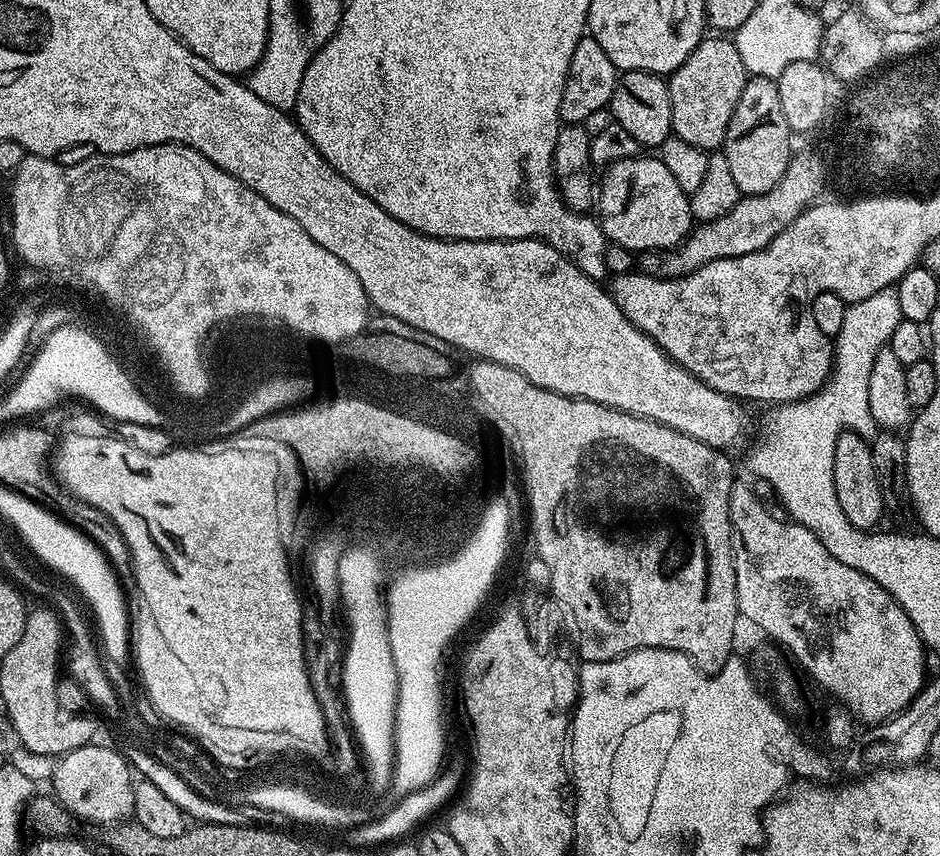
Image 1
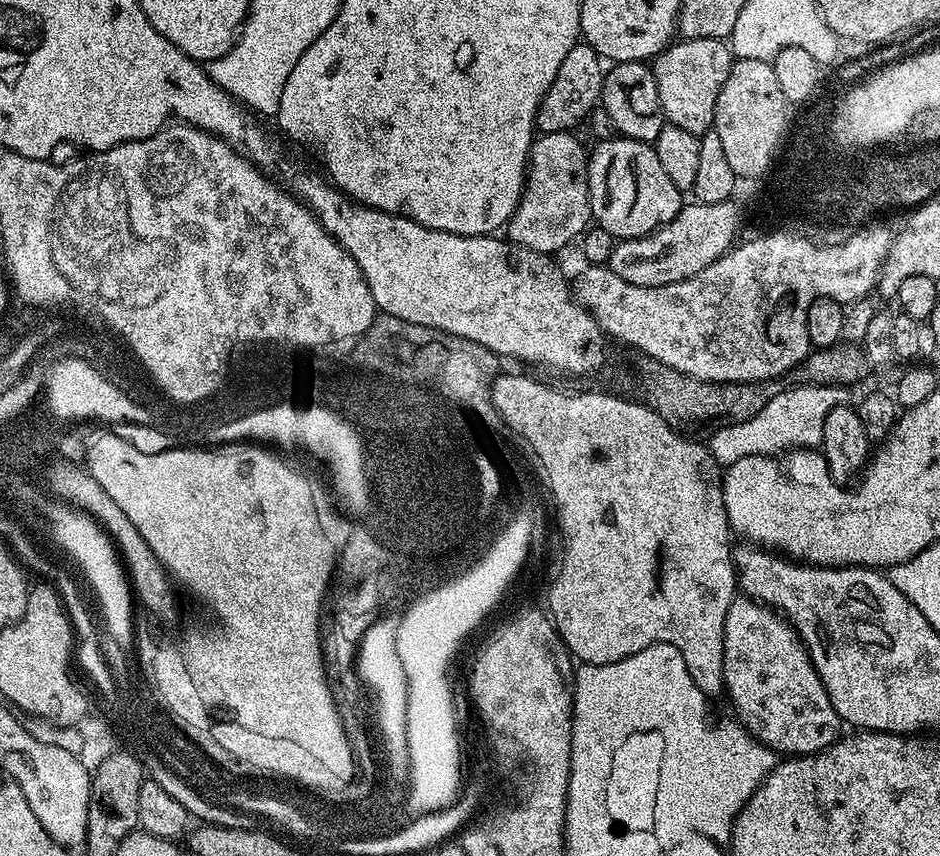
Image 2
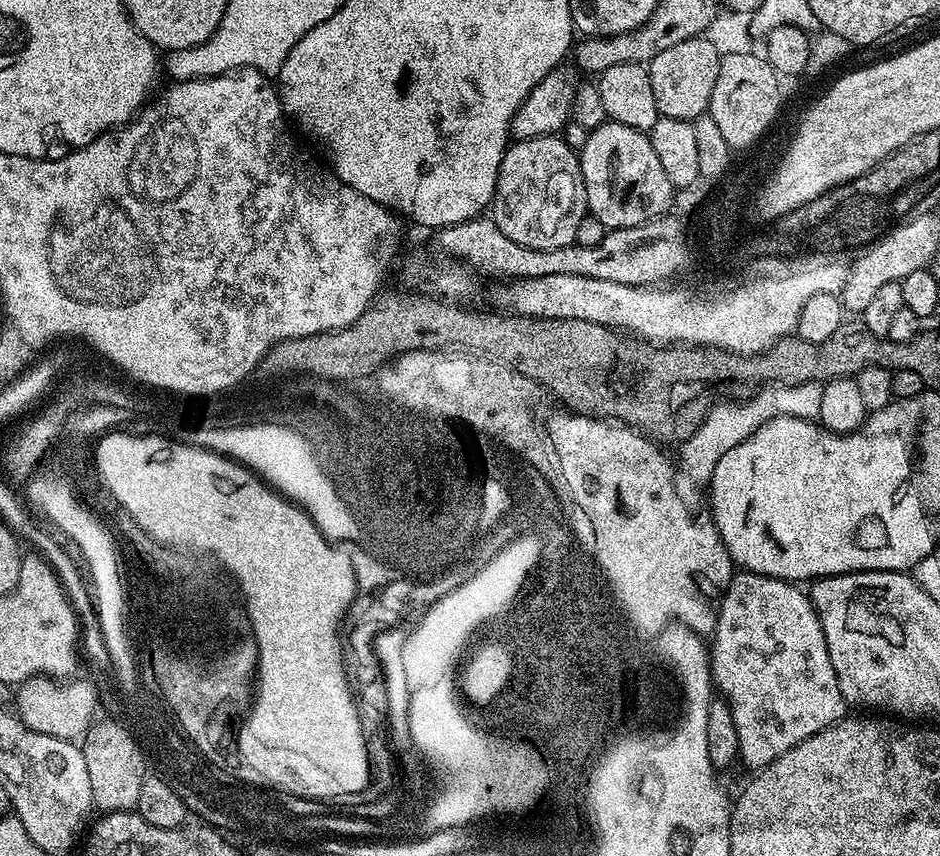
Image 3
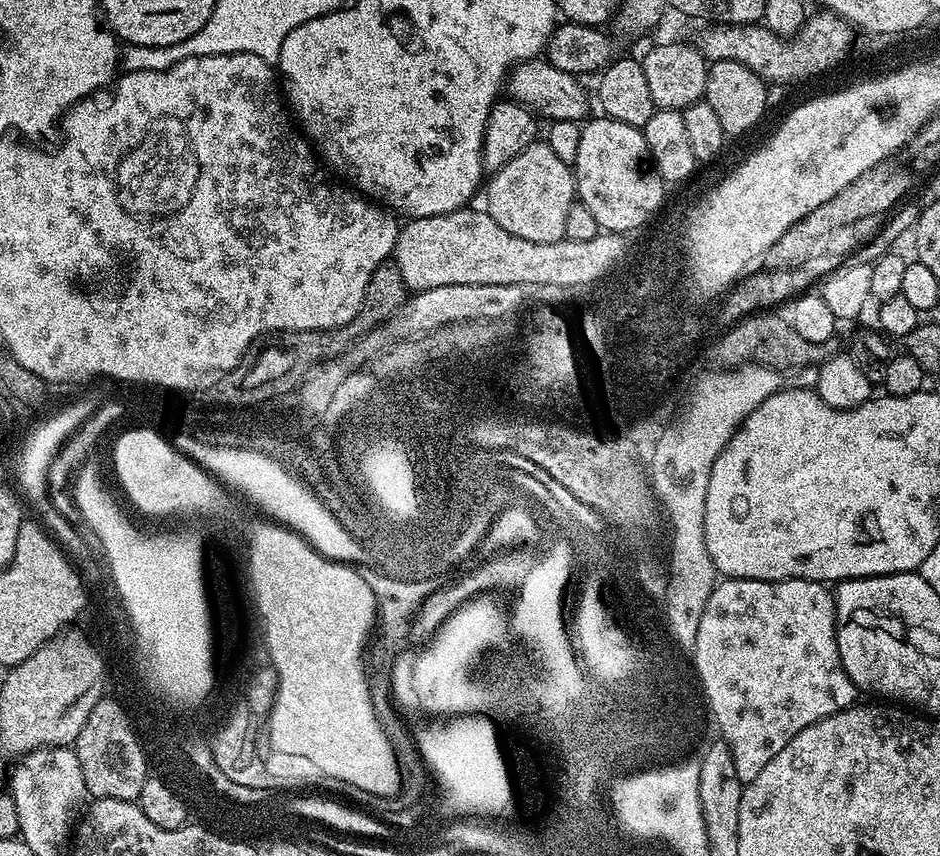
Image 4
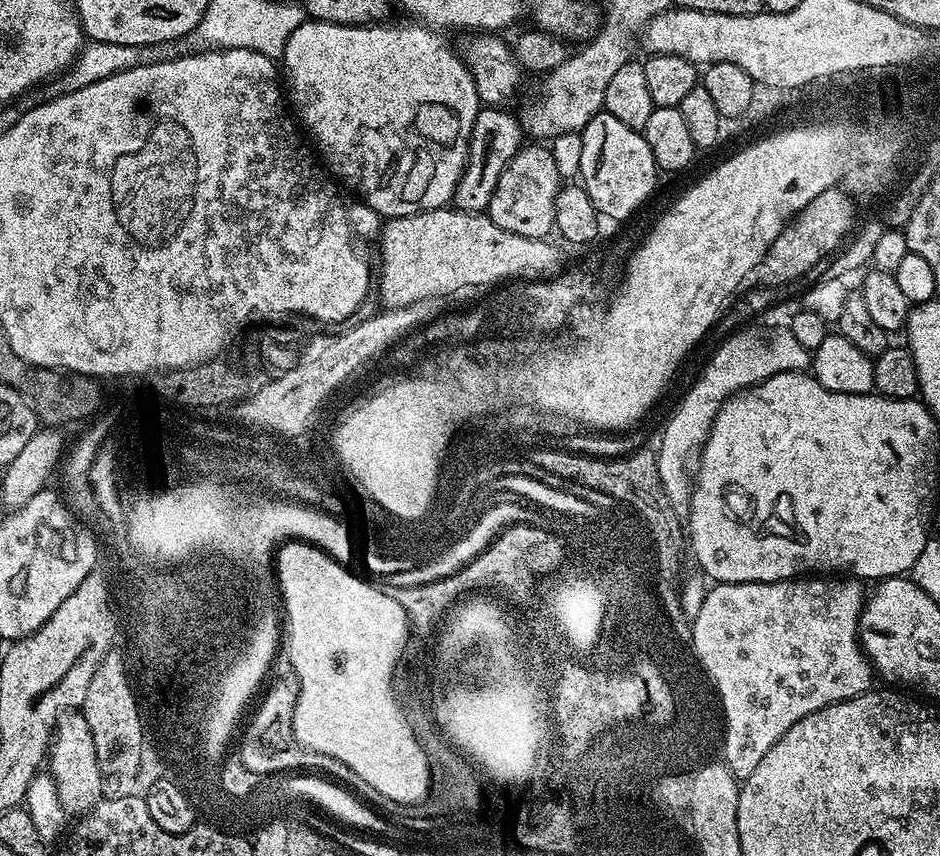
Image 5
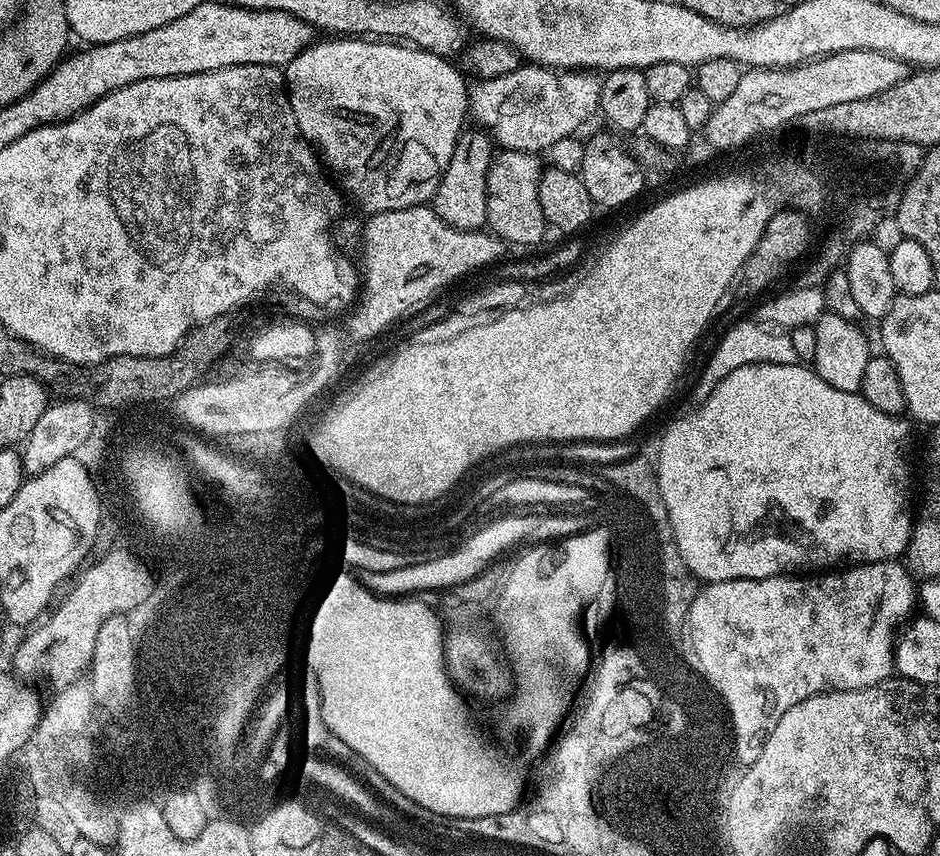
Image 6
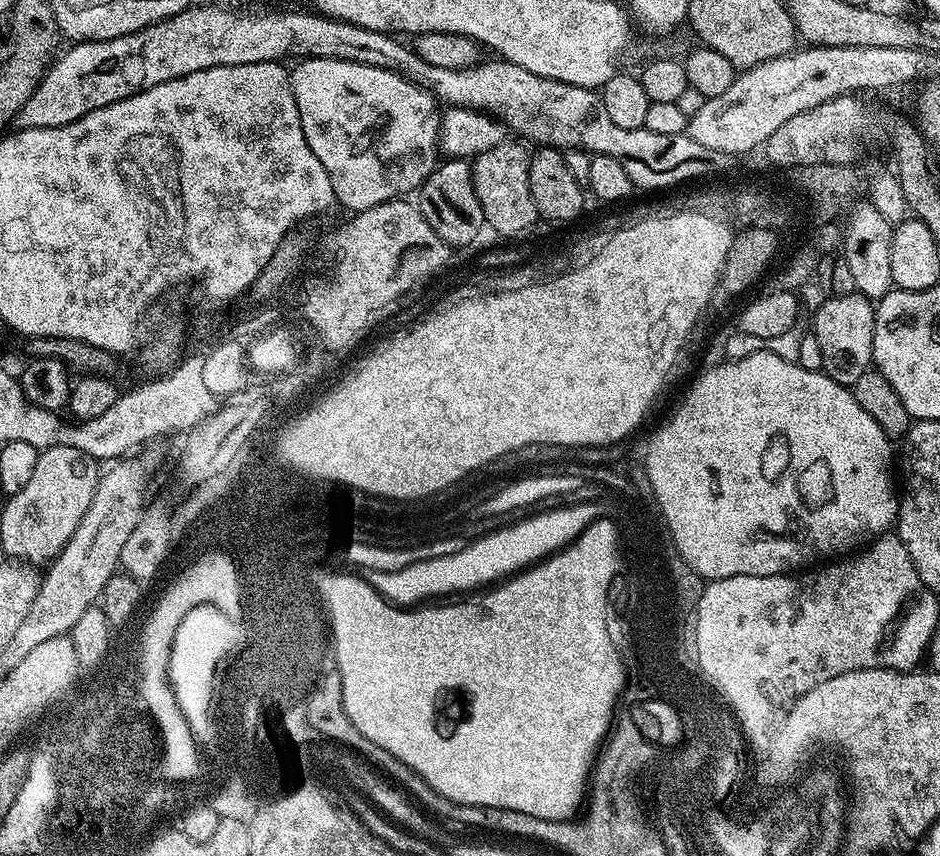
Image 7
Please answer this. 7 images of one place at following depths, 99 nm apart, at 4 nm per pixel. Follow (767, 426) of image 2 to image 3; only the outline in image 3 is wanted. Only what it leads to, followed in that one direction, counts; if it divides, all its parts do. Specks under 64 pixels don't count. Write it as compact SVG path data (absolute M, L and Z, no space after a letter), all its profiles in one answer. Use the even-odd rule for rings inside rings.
M806 382L798 386L786 386L785 384L770 384L756 391L755 394L748 397L747 400L739 402L718 402L704 416L704 421L696 424L694 434L690 434L690 438L683 441L679 445L680 464L678 460L678 468L685 472L690 479L696 484L707 485L714 474L714 466L718 466L718 458L722 458L722 454L726 454L726 450L734 450L734 446L738 446L738 442L742 442L750 434L754 434L754 430L758 430L758 426L762 426L768 420L773 420L776 416L802 416L805 418L816 418L820 415L820 407L822 406L822 390L824 384L815 384L814 382Z

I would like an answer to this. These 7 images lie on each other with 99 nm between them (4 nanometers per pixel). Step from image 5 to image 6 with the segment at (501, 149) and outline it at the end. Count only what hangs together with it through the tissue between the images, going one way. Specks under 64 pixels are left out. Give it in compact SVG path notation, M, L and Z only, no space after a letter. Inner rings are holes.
M472 126L461 132L454 146L454 154L450 154L450 166L446 166L446 174L442 174L442 182L438 182L438 190L432 195L430 207L450 226L458 230L471 232L483 229L488 223L488 191L486 178L492 165L494 141L487 131Z

